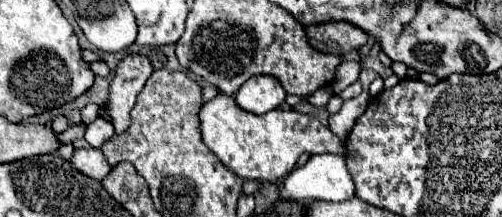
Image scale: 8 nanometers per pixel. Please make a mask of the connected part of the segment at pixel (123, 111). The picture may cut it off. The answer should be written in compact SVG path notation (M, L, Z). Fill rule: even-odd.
M139 53L125 55L115 71L115 79L109 89L109 107L107 113L113 117L113 127L117 133L123 133L131 123L131 109L135 105L137 93L145 87L145 81L153 73L149 57Z

